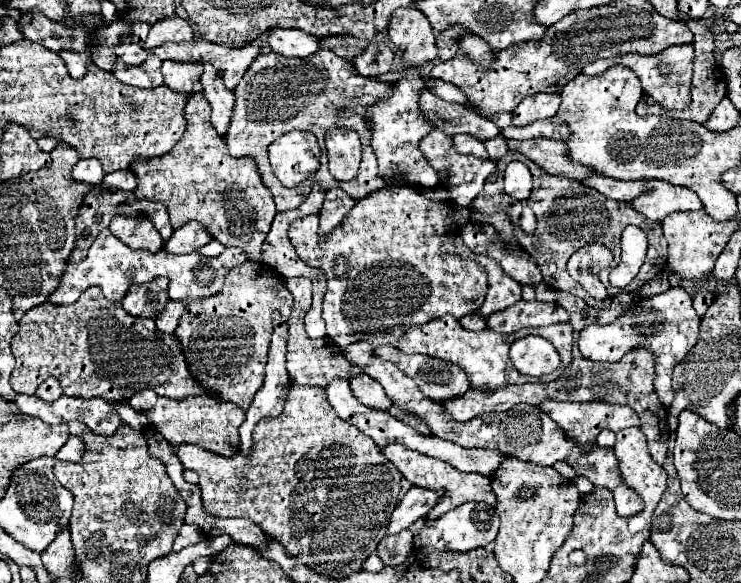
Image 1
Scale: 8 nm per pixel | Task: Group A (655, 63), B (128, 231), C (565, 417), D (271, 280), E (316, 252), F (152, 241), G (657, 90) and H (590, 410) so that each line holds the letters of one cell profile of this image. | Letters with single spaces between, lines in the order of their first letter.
A G
B F
C H
D
E

